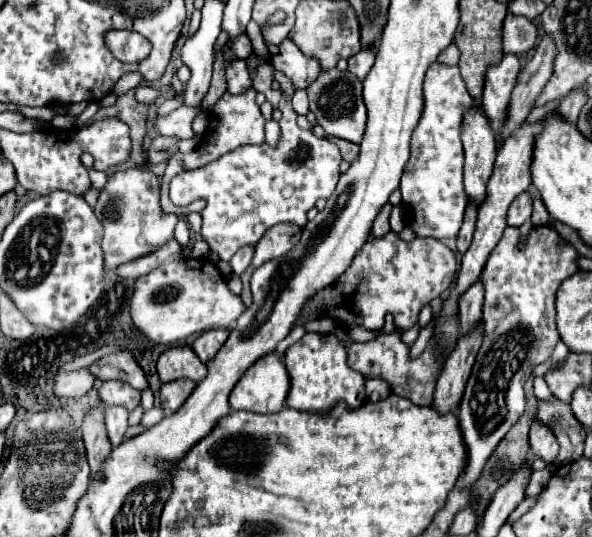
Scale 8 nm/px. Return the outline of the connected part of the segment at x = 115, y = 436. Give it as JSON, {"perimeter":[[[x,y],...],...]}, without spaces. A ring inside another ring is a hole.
{"perimeter":[[[106,408],[106,432],[112,446],[122,444],[128,430],[128,414],[122,408]]]}

